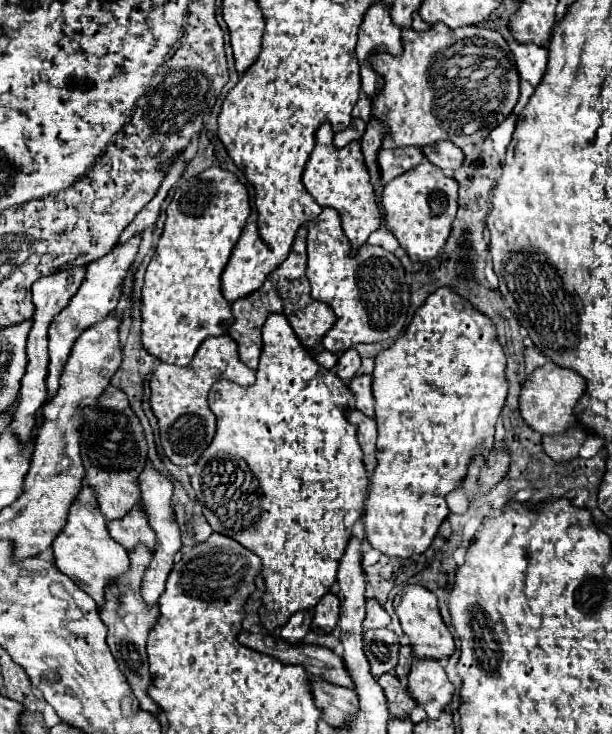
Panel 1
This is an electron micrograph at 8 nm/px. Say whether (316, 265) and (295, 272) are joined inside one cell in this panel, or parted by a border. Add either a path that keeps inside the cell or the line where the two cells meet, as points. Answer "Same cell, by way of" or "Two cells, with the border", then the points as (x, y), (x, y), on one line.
Two cells, with the border (305, 226), (307, 229), (306, 277), (310, 284), (311, 298), (327, 304), (336, 316), (335, 324), (324, 335), (322, 343)

